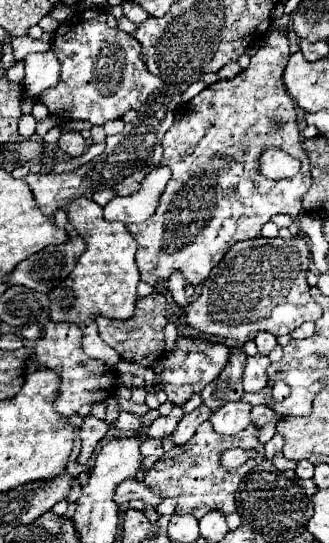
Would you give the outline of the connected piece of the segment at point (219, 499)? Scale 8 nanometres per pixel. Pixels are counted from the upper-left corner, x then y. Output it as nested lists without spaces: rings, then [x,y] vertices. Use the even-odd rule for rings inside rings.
[[[204,421],[196,435],[192,435],[190,441],[182,445],[184,453],[178,457],[162,457],[156,461],[156,465],[146,473],[144,483],[160,497],[172,497],[176,499],[176,513],[190,513],[196,519],[200,519],[204,513],[212,509],[220,509],[224,515],[230,515],[236,511],[236,499],[234,493],[242,481],[242,477],[252,471],[262,459],[264,459],[264,445],[258,441],[260,429],[256,425],[250,425],[248,429],[240,431],[238,435],[218,435],[210,421]],[[228,447],[242,447],[242,449],[254,449],[256,457],[246,461],[242,467],[234,471],[222,471],[220,467],[220,453]]]

